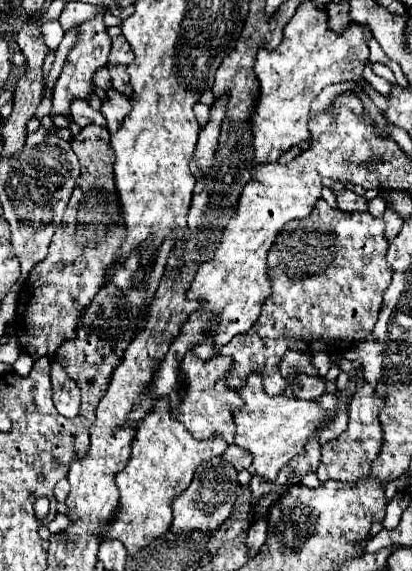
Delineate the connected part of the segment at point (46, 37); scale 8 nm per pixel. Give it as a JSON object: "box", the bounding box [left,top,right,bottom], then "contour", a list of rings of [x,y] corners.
{"box":[41,21,63,49],"contour":[[[49,21],[41,27],[41,35],[43,35],[43,41],[49,49],[57,49],[63,39],[63,29],[61,29],[59,21]]]}

